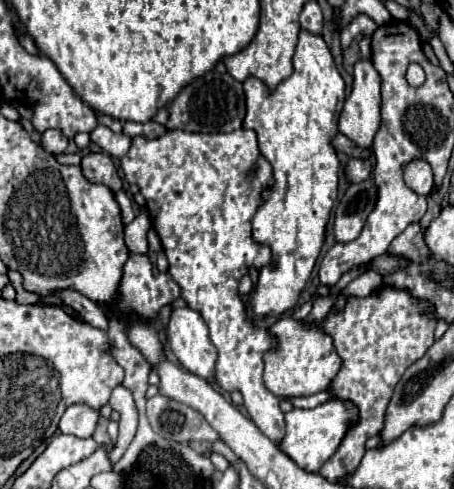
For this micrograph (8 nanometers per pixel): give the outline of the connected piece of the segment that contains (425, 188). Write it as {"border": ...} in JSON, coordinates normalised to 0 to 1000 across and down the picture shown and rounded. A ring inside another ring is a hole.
{"border":[[[932,327],[896,331],[896,339],[888,339],[888,368],[910,393],[941,401],[949,393],[949,384],[954,384],[949,339],[941,331],[932,331]]]}

